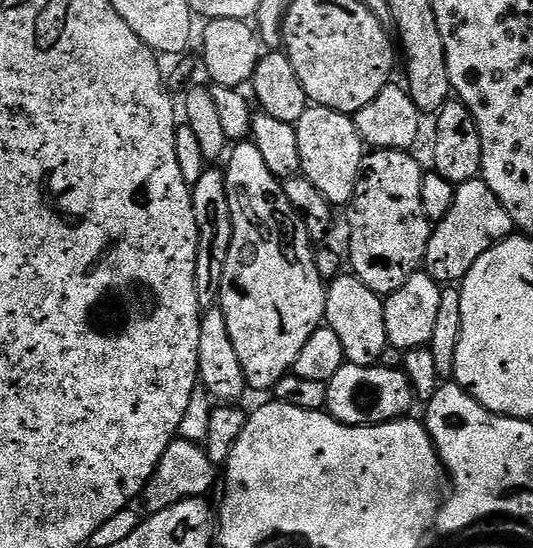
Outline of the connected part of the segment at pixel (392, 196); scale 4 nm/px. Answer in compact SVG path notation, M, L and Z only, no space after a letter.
M372 150L365 155L362 166L360 167L360 180L356 183L356 196L352 199L350 211L352 211L352 268L351 271L366 286L370 286L370 290L374 290L381 298L386 298L394 290L398 290L406 282L406 278L413 276L424 263L424 255L426 254L426 246L432 237L434 227L433 221L426 218L426 214L422 210L422 182L424 181L425 169L420 168L418 161L412 157L411 151L393 152L391 150Z

